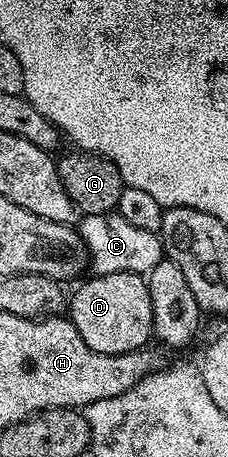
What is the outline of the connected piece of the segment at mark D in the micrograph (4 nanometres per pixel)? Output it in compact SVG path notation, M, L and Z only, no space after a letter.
M106 272L93 275L93 280L88 280L76 293L71 293L70 303L66 312L72 325L82 334L82 342L90 346L90 350L101 352L107 356L121 356L127 352L139 352L145 347L149 339L153 339L152 330L152 303L147 279L139 272Z

